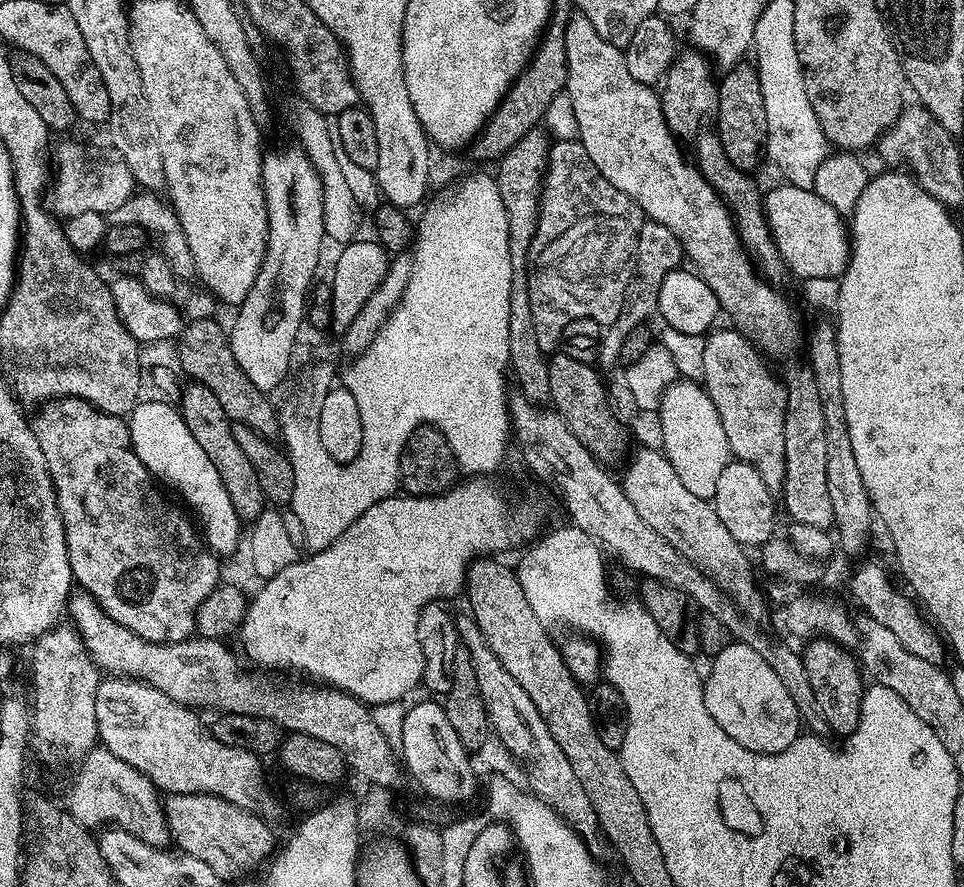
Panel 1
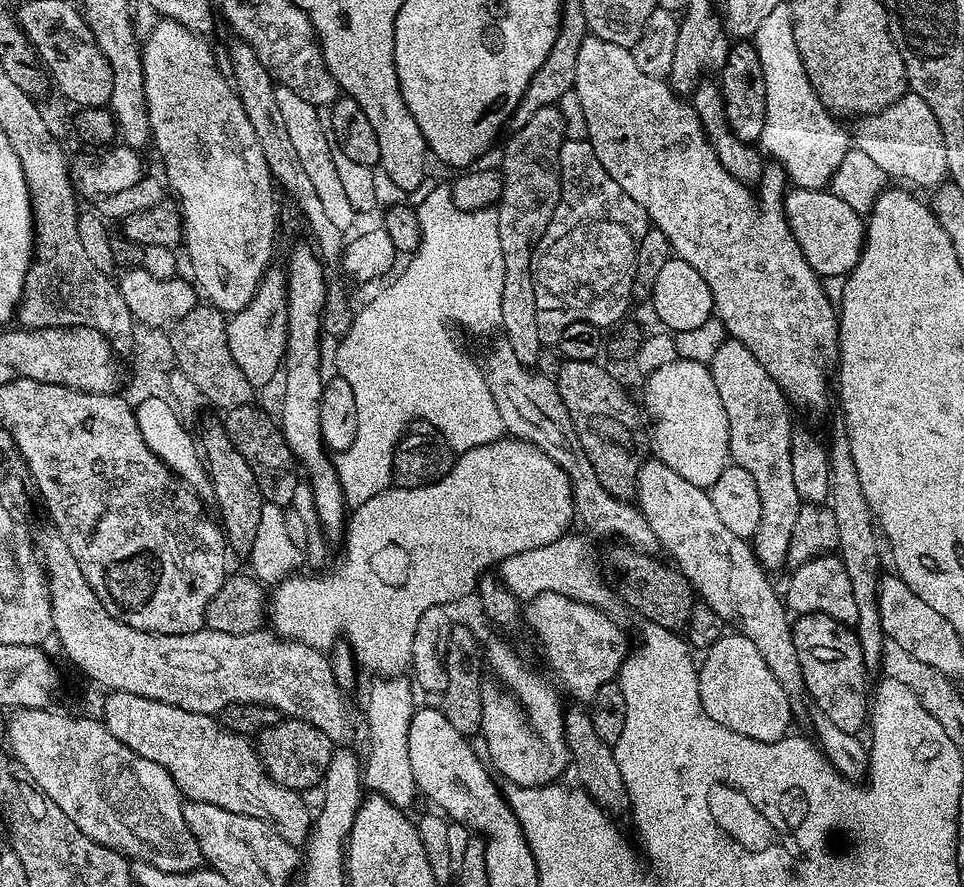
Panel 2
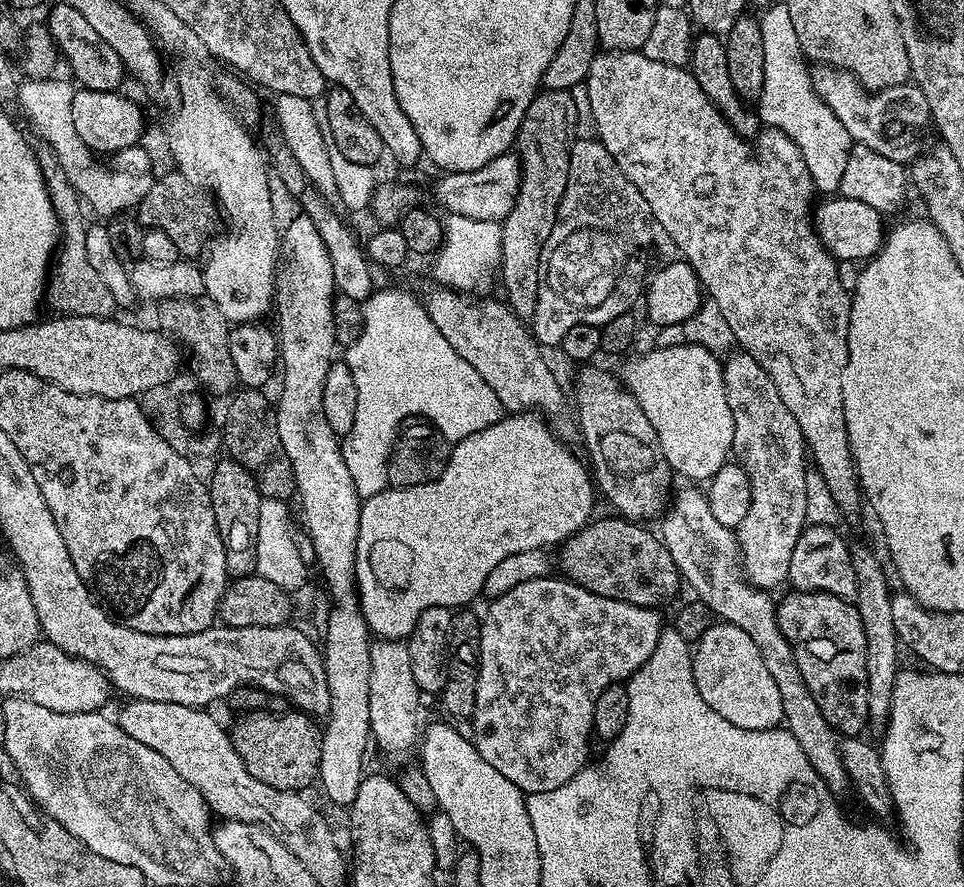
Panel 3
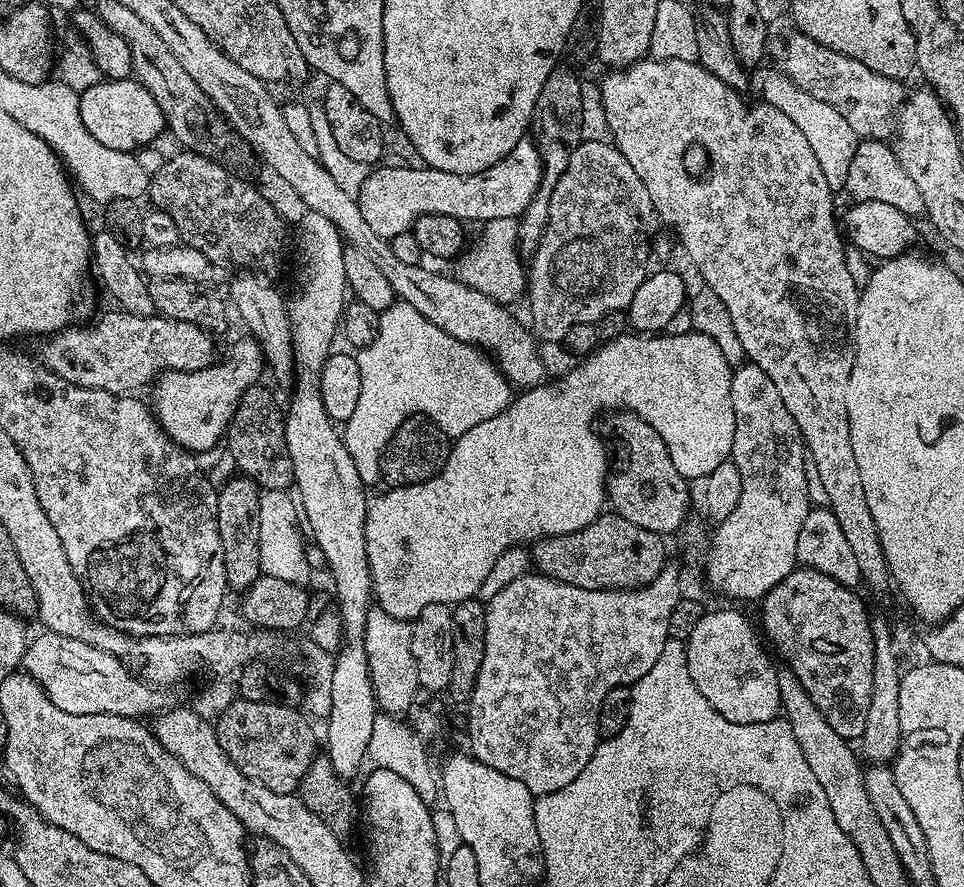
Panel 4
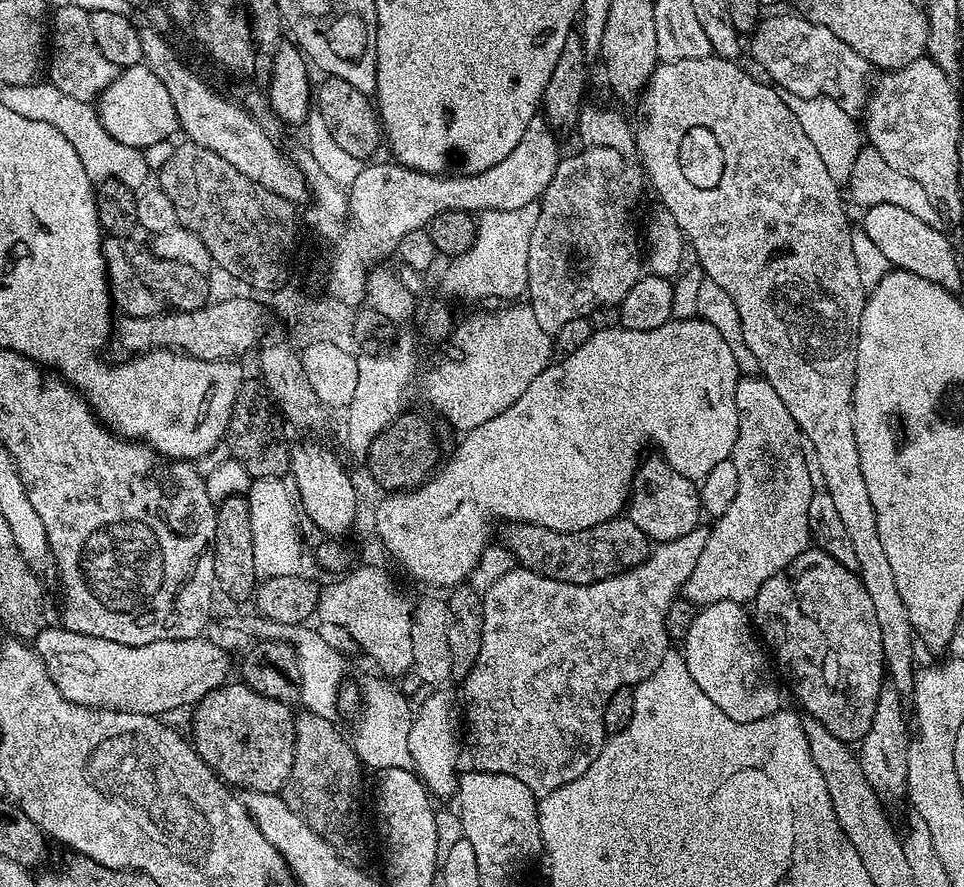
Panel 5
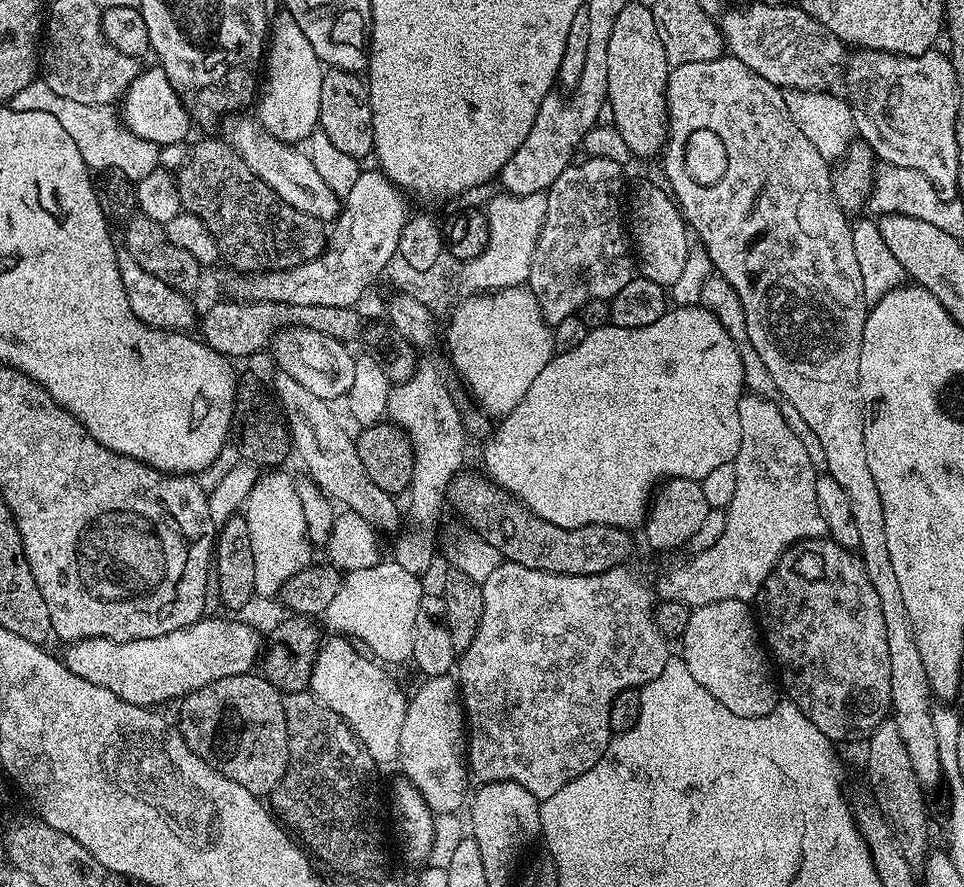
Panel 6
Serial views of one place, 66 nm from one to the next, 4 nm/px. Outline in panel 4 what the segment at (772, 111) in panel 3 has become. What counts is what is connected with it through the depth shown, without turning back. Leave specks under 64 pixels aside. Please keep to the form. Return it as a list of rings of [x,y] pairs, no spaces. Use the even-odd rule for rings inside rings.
[[[776,70],[773,76],[765,78],[762,100],[763,103],[782,110],[782,114],[786,114],[786,118],[790,118],[790,122],[794,122],[794,126],[798,126],[798,130],[802,130],[806,142],[810,142],[810,150],[814,150],[814,158],[818,158],[818,166],[822,166],[826,186],[830,186],[834,190],[843,189],[858,143],[858,138],[854,134],[854,130],[850,130],[846,118],[842,118],[842,114],[838,114],[838,110],[834,110],[834,106],[826,106],[826,102],[818,102],[818,98],[814,98],[798,86],[794,86],[794,82],[780,70]]]

